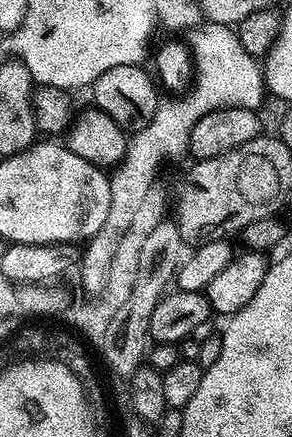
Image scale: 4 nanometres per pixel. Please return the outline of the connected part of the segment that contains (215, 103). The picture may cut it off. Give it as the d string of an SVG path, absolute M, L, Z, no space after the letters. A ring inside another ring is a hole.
M223 37L223 41L219 41L219 45L215 45L215 69L207 69L207 65L203 65L203 61L199 61L199 57L191 61L191 69L193 77L195 73L195 79L187 95L183 99L167 99L165 97L160 100L150 123L136 130L130 136L127 142L126 155L112 174L108 218L105 219L104 226L97 235L88 240L88 243L84 246L86 248L85 253L83 255L82 252L79 259L79 264L81 263L81 283L84 291L89 295L99 297L104 293L107 285L110 286L110 273L115 255L117 255L118 244L121 243L127 229L131 226L131 221L134 220L136 212L141 208L143 202L149 199L151 181L156 177L159 165L167 157L186 156L189 133L198 119L201 119L202 115L207 115L209 111L227 109L233 106L258 110L263 97L265 98L265 82L258 60L249 55L245 47L235 45L235 41L227 41L227 37Z

